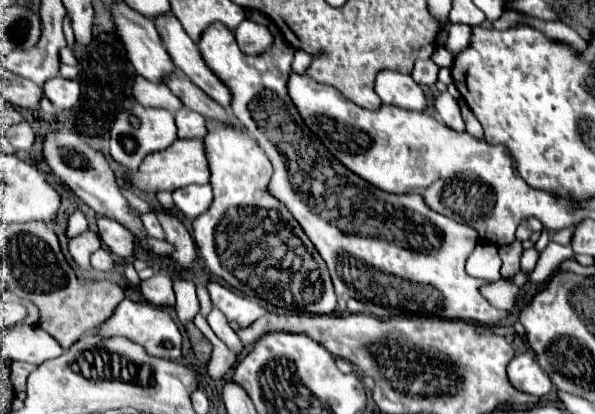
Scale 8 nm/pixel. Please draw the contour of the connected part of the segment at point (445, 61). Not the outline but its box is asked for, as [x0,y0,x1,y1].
[432,45,454,67]

